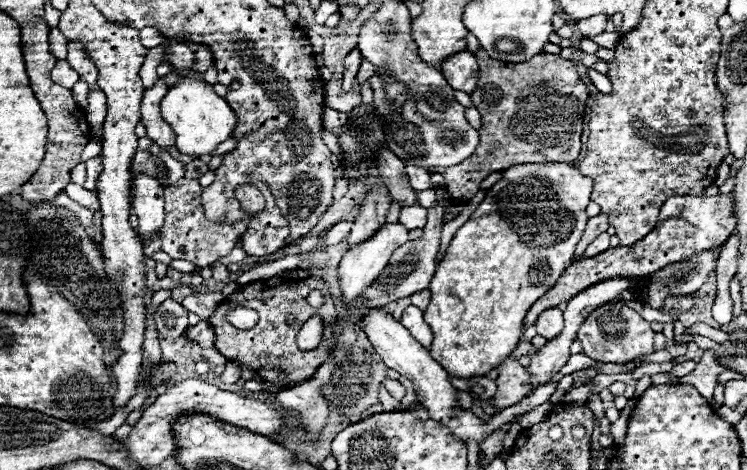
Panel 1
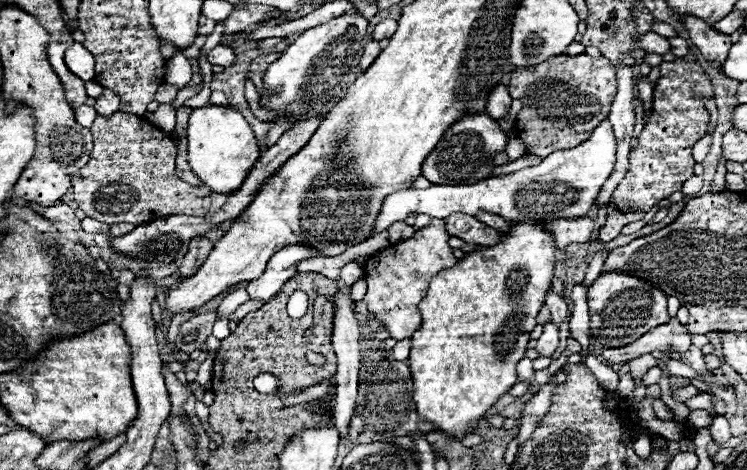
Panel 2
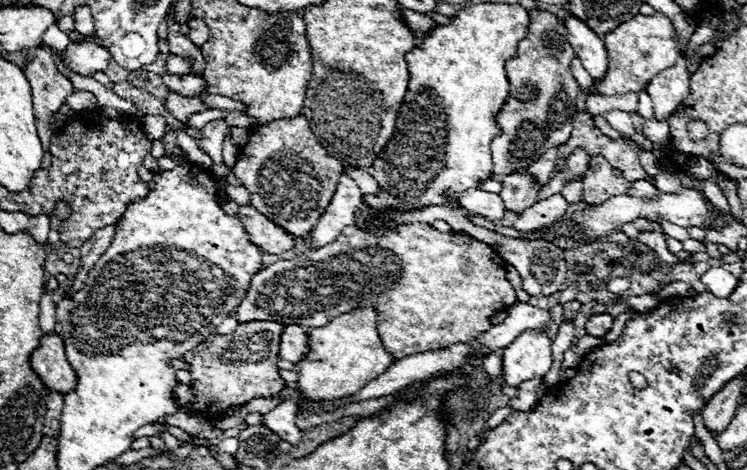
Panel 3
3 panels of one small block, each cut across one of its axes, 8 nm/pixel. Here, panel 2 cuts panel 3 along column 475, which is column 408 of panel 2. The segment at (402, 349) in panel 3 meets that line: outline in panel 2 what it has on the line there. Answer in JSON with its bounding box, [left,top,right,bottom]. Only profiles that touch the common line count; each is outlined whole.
[364,218,458,338]

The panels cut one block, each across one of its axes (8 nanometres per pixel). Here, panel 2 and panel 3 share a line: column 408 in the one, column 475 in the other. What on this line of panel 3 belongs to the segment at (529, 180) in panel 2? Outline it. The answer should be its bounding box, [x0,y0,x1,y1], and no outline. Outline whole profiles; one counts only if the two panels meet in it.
[460,188,506,222]

